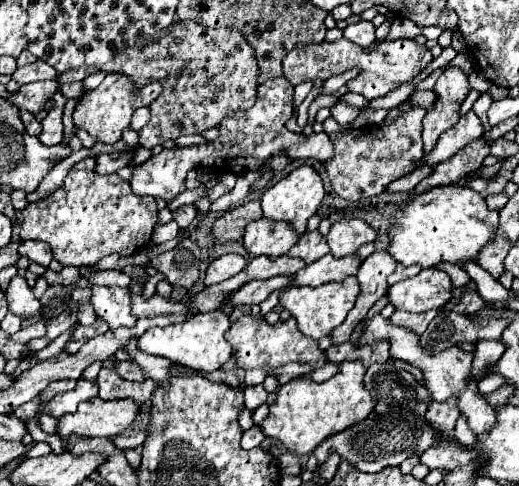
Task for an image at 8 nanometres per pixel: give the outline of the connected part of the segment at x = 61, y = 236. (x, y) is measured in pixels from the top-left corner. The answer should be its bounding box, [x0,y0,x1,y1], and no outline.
[23,171,157,267]

